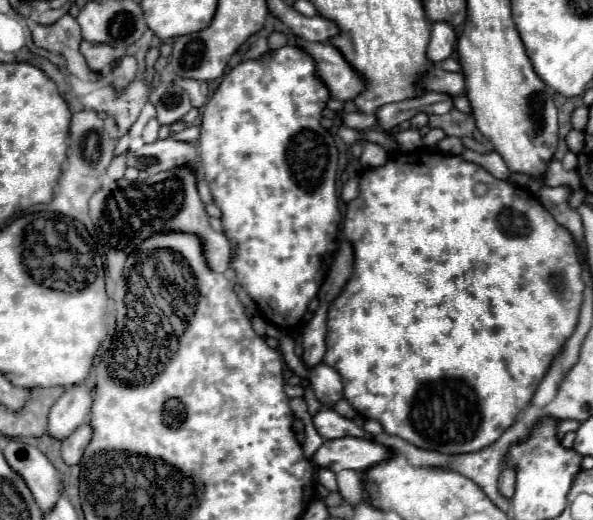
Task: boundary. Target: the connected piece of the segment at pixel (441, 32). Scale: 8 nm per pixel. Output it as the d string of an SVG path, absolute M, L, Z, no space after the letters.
M446 21L434 23L428 45L428 59L432 63L440 63L448 59L454 49L456 49L456 29L452 25L446 25Z

